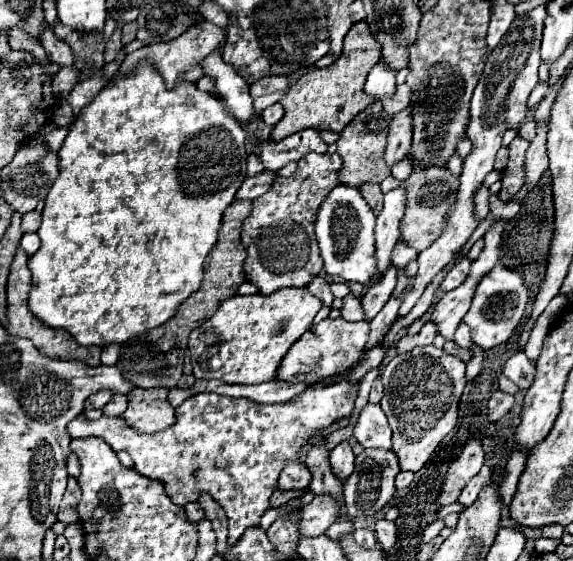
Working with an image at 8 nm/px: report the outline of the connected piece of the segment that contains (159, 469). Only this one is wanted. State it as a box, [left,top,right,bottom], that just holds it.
[67,379,357,543]

